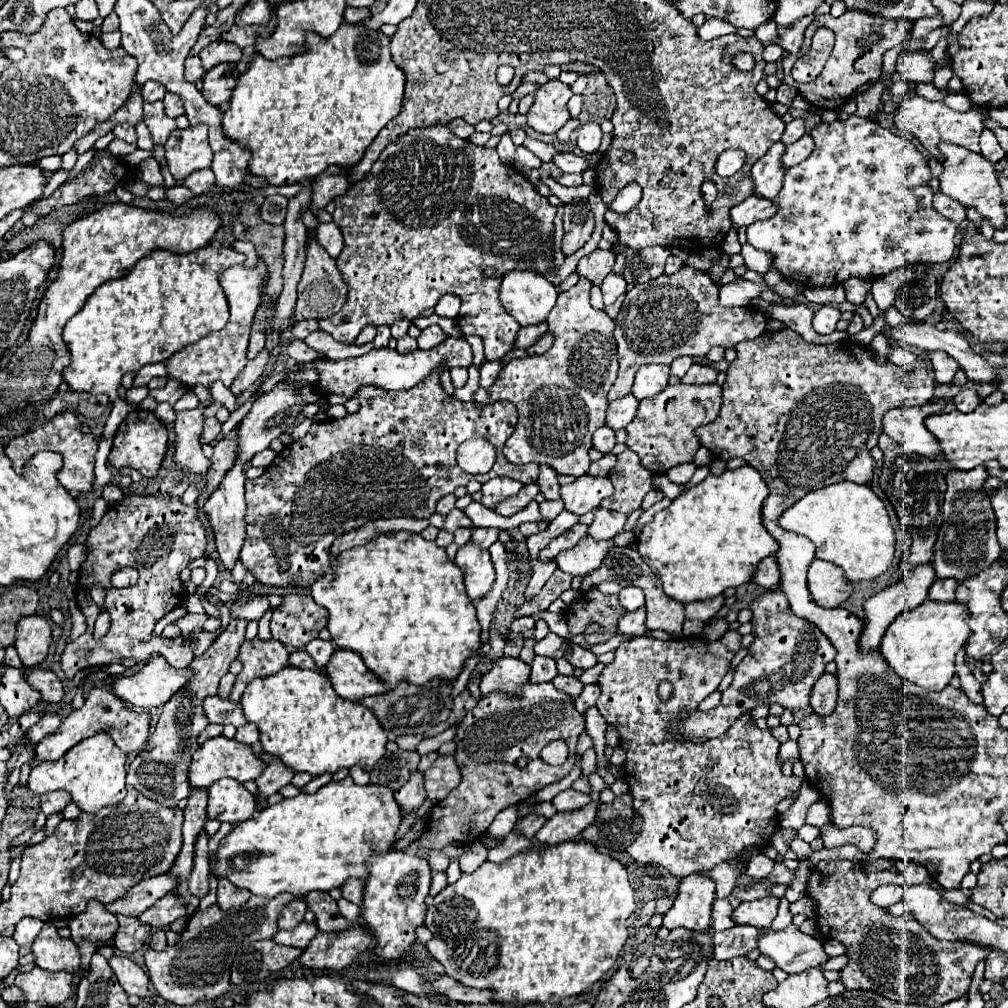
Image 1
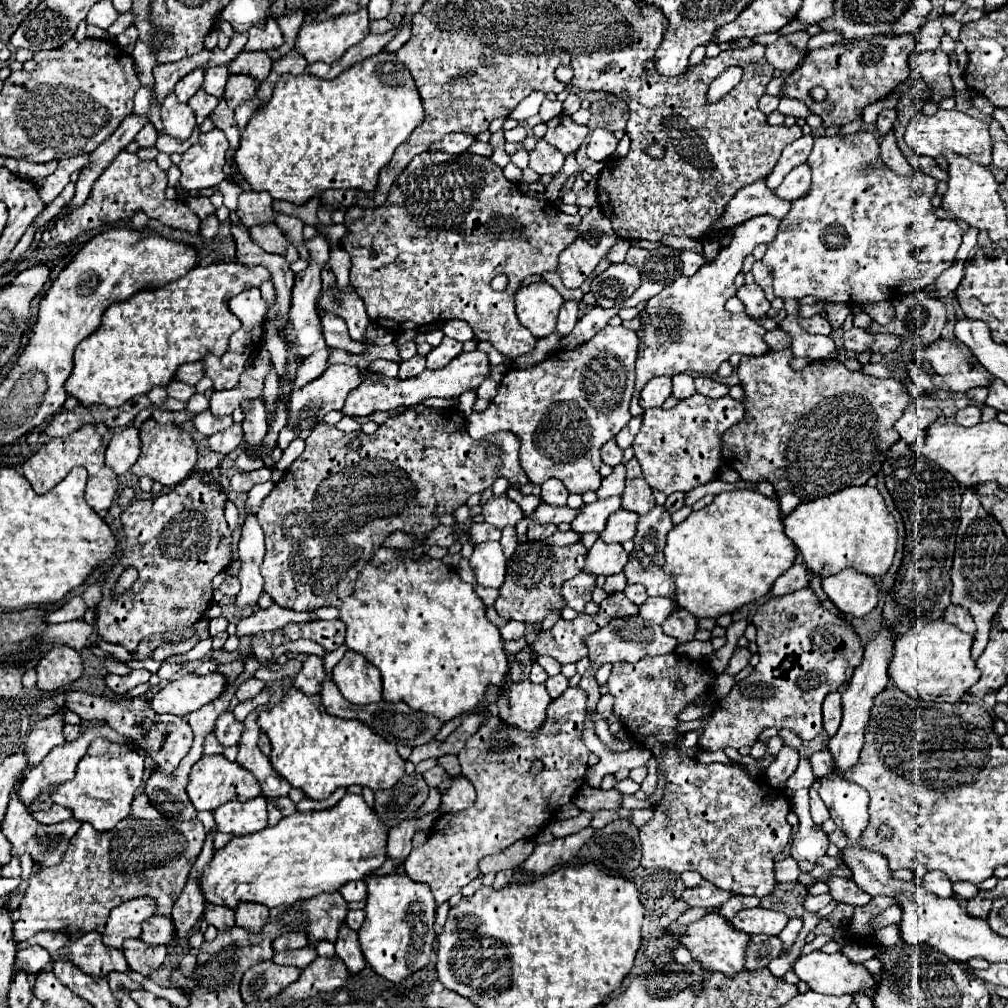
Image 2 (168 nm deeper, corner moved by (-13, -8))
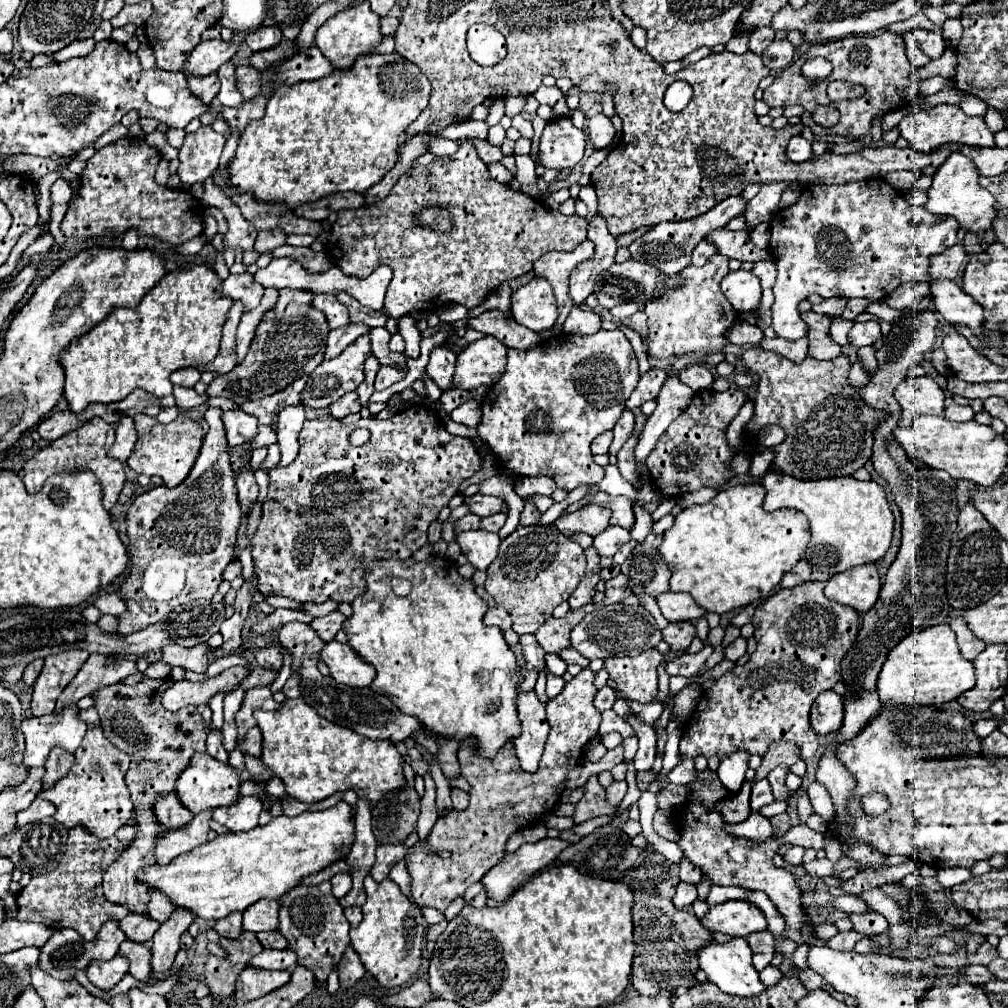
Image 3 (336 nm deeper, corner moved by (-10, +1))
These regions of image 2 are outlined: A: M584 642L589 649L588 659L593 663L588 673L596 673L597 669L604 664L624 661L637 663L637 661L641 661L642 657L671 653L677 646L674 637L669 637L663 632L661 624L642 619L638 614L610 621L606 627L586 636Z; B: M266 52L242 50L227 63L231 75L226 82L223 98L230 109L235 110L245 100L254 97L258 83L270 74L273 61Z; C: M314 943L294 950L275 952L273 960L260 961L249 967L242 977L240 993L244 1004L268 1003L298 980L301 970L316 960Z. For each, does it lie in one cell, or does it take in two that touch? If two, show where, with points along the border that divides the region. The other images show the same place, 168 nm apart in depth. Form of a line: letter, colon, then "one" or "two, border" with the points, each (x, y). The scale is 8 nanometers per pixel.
A: one
B: two, border (231, 74), (249, 74), (258, 82)
C: two, border (273, 959), (280, 964), (291, 964), (301, 969)

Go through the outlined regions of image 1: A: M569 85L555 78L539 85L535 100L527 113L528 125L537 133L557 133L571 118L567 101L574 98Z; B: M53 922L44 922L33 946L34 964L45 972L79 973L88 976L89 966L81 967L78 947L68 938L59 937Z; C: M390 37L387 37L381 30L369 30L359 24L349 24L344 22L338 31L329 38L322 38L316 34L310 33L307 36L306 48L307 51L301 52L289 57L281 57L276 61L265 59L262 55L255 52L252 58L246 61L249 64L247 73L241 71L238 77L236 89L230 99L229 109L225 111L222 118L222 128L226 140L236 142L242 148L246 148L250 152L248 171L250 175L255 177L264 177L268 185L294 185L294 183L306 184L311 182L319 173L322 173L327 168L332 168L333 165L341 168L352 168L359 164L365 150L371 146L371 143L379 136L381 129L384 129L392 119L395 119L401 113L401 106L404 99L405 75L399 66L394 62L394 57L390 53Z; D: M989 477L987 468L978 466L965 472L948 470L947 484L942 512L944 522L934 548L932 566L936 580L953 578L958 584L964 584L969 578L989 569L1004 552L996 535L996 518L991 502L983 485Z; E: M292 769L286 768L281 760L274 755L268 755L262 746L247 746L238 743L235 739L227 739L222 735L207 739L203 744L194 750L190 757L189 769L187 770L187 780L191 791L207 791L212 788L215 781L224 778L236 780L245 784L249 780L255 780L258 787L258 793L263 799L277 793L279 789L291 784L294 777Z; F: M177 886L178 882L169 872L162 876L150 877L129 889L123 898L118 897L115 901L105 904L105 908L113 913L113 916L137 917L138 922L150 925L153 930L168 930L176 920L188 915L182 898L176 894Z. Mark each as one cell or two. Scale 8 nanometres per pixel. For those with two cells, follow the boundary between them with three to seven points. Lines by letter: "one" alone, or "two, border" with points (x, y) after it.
A: one
B: one
C: one
D: one
E: two, border (252, 746), (253, 753), (265, 765), (255, 779)
F: two, border (175, 892), (171, 891), (162, 896), (136, 916)

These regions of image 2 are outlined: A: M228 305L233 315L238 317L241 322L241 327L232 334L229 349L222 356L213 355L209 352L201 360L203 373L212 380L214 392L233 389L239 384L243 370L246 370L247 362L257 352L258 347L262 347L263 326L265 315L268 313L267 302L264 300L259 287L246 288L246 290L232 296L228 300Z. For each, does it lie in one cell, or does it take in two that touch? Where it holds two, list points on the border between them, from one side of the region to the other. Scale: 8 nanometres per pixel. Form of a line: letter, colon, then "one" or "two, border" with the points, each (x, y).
A: one

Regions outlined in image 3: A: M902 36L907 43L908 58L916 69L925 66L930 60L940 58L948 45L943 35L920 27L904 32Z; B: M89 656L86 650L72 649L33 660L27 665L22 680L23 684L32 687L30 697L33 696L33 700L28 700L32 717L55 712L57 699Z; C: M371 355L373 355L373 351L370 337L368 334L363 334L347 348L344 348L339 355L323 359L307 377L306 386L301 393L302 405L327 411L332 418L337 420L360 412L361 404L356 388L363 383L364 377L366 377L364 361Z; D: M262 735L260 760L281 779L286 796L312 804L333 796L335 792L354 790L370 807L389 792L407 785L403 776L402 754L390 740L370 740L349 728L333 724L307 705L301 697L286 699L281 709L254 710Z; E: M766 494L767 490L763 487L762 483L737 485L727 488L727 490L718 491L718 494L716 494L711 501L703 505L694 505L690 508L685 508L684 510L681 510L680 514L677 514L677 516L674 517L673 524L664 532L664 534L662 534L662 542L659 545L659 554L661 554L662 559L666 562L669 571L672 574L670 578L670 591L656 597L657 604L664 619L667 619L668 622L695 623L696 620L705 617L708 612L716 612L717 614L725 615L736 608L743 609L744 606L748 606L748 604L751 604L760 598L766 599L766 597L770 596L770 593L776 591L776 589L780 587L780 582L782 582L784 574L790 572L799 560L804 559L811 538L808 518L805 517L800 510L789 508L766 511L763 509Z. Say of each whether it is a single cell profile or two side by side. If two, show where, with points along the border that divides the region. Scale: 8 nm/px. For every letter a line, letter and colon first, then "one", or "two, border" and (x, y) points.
A: two, border (913, 31), (919, 42), (919, 47), (930, 59)
B: two, border (44, 659), (38, 673), (32, 687)
C: two, border (355, 391), (351, 390), (339, 397), (325, 410)
D: one
E: two, border (670, 591), (684, 591), (688, 593), (707, 612)

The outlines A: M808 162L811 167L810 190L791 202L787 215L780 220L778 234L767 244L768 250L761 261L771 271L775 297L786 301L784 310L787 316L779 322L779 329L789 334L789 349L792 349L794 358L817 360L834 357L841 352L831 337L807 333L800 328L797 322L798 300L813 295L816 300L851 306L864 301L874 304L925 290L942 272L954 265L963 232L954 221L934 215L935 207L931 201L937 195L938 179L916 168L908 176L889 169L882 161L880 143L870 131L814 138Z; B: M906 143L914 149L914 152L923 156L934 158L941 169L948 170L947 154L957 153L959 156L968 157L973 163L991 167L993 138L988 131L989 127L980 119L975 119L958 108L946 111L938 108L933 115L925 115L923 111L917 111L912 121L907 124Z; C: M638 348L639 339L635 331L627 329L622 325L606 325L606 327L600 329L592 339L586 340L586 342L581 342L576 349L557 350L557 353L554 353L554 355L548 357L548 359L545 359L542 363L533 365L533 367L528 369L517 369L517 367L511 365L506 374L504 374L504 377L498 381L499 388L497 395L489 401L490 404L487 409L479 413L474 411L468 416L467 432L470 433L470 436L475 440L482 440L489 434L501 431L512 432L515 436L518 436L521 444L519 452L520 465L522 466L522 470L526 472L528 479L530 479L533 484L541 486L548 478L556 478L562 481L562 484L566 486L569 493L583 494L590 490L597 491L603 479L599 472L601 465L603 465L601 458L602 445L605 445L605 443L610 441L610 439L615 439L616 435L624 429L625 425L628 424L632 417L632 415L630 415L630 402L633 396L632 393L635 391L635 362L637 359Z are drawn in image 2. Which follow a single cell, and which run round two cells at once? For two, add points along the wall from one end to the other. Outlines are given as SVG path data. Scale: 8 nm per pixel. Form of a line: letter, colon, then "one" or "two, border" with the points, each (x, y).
A: one
B: one
C: one

